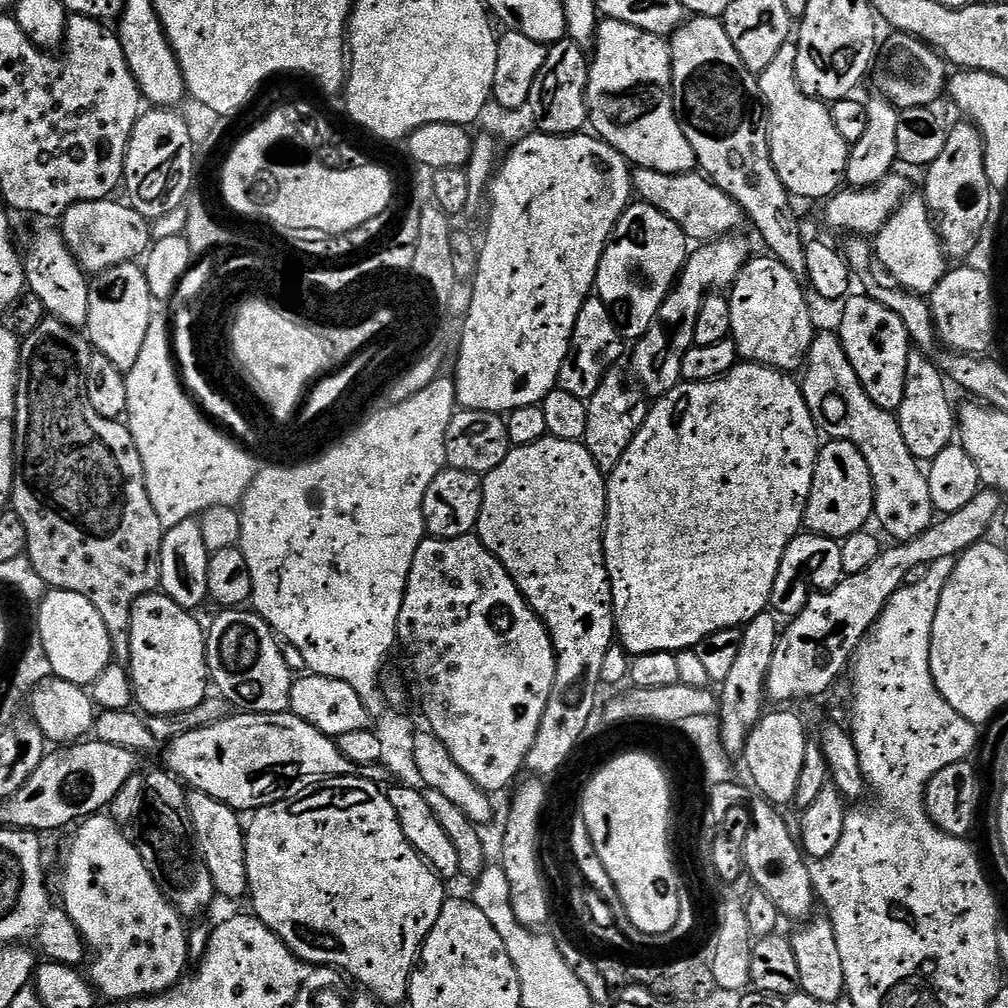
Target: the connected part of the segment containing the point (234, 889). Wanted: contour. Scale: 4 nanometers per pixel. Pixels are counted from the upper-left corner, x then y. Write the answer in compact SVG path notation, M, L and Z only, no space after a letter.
M195 790L188 792L186 806L190 810L190 822L194 826L196 845L200 847L200 853L210 870L210 878L214 882L217 893L228 900L245 899L248 896L244 845L246 828L242 823L241 813L218 798L210 798L210 794Z

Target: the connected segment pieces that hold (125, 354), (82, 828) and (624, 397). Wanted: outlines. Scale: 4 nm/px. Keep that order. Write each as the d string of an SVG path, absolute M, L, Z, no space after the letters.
M129 262L107 268L104 272L95 273L89 283L90 314L86 325L86 336L95 351L106 354L118 370L127 373L138 362L142 342L146 342L146 330L154 315L154 299L150 286L147 285L147 274L139 263Z
M97 814L79 821L68 844L68 853L64 856L64 877L60 880L64 913L80 931L84 947L90 953L87 975L92 987L109 1002L161 996L180 983L186 972L184 967L188 964L185 917L165 898L150 870L146 870L146 862L142 862L142 854L136 848L133 837L128 837L120 828L123 827L108 814Z
M620 370L607 372L602 386L598 386L596 393L586 401L588 417L582 443L586 450L590 450L590 458L594 458L596 465L605 474L611 474L618 462L622 462L622 454L626 454L630 442L634 442L638 430L648 417L650 404L645 393L629 377L628 380Z

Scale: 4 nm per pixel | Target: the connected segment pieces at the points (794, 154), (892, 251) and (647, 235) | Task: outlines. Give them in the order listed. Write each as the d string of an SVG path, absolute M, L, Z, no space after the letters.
M789 42L782 46L782 50L778 50L778 55L770 61L770 66L766 66L766 70L758 74L760 99L764 102L768 121L768 145L774 170L778 178L782 178L789 194L796 198L805 196L808 200L823 202L841 191L845 183L850 145L842 138L842 134L838 134L838 126L834 126L831 107L825 101L816 100L801 90L796 77L797 66L798 50L795 43Z
M920 194L909 195L908 199L900 203L886 226L882 226L882 230L876 233L874 247L879 267L904 291L914 292L918 296L931 297L938 282L942 282L950 270L944 243L940 241L940 233L936 230L928 204Z
M643 202L628 205L604 248L594 289L616 320L625 341L640 340L650 330L662 302L680 279L689 255L688 237L662 210Z

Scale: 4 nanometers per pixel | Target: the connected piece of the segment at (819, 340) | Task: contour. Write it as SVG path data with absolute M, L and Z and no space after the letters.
M817 331L806 357L802 387L817 429L828 440L849 440L866 458L872 475L875 523L880 523L896 542L918 538L918 534L931 528L934 509L925 469L910 454L895 415L879 408L866 394L862 382L858 382L858 374L854 374L854 366L850 366L850 358L846 358L846 350L835 331Z

